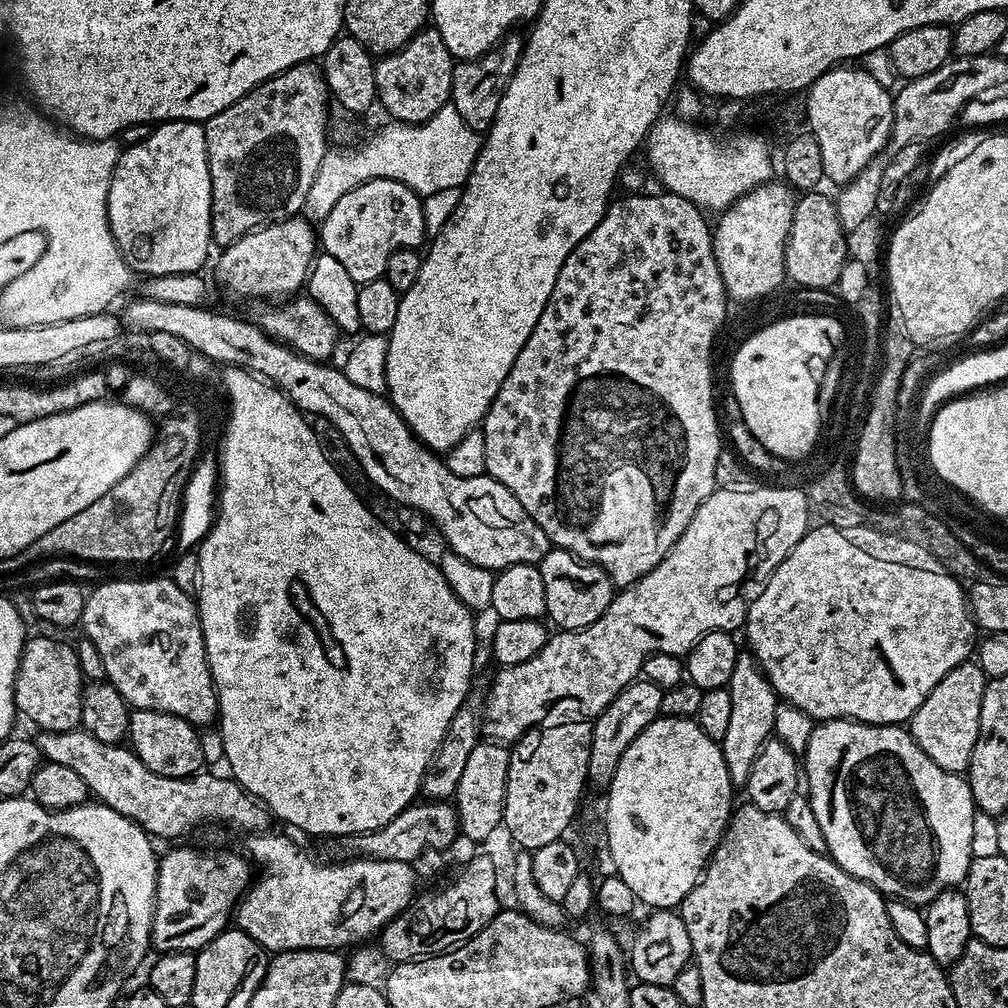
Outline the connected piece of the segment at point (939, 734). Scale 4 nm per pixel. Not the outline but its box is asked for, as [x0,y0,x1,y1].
[910,662,986,774]

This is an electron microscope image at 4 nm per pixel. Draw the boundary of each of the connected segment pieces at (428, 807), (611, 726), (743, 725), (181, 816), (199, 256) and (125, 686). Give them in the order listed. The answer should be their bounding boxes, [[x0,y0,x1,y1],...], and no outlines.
[[323,801,460,864],[587,678,664,786],[718,650,778,786],[38,727,270,842],[108,120,212,277],[80,578,218,726]]

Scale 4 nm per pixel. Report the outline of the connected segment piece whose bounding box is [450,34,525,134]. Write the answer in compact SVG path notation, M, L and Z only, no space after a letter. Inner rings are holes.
M516 34L505 35L504 39L490 52L485 52L476 60L462 60L453 63L451 104L461 114L462 120L470 129L479 134L487 133L494 122L500 96L504 93L504 85L508 83L516 66L520 62L520 53L524 51L525 41Z

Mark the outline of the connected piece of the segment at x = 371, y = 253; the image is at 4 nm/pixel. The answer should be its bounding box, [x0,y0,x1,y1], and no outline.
[318,180,426,286]

